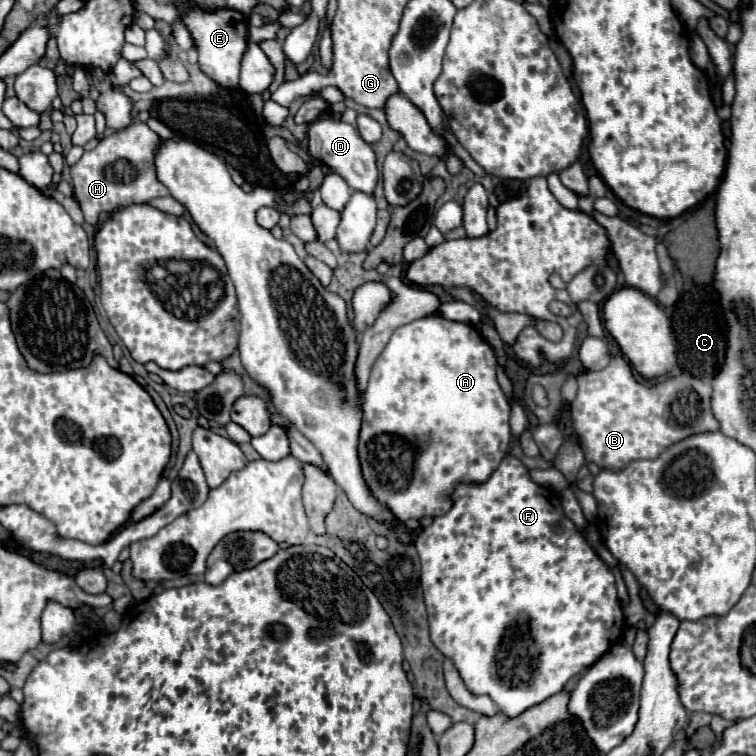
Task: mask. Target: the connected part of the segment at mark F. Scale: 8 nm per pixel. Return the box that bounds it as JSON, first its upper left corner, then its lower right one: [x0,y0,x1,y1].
[415,456,625,718]

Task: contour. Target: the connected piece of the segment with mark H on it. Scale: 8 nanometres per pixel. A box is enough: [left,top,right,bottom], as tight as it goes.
[69,122,169,226]

